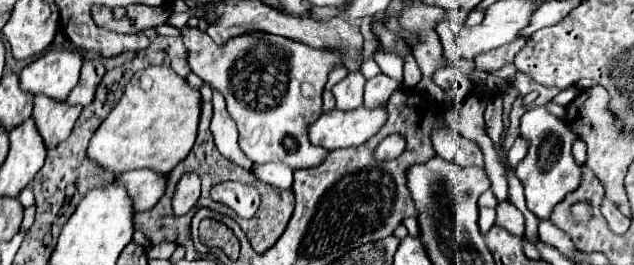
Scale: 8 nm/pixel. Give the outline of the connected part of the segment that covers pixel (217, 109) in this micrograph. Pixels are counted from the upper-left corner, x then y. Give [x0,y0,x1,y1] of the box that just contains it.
[211,88,253,170]

